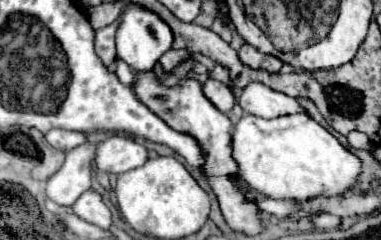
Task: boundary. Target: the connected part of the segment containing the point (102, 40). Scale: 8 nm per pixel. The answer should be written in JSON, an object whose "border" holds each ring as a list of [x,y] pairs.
{"border":[[[116,19],[112,25],[102,27],[102,29],[96,31],[94,45],[96,45],[96,53],[104,61],[104,65],[110,65],[116,59],[116,43],[114,43],[114,39],[116,39],[118,27],[120,27],[120,19]]]}

